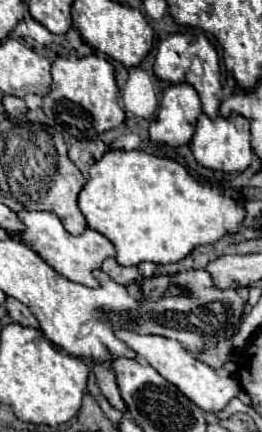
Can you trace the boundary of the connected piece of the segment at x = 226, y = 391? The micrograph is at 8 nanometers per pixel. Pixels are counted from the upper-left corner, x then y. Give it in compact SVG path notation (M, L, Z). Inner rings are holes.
M127 328L115 330L115 336L119 340L123 340L131 350L135 350L135 354L139 358L149 362L167 382L175 384L183 394L187 394L187 398L191 398L201 410L221 412L229 404L229 400L239 396L239 392L241 392L237 380L233 380L227 374L219 376L213 368L209 368L207 364L197 360L191 352L187 352L177 340L169 340L169 338L157 336L157 334L137 334L137 332L127 330Z

